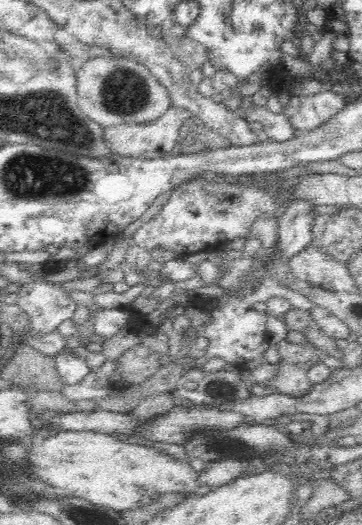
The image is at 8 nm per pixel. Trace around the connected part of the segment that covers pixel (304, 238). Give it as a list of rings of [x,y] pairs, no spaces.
[[[309,200],[292,202],[279,218],[276,248],[279,256],[291,259],[294,254],[304,250],[312,240],[312,225],[315,219],[315,205]]]

